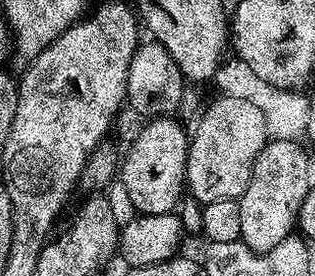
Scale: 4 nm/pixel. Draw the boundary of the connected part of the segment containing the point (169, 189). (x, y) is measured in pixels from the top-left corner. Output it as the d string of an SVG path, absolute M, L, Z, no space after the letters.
M157 117L132 141L128 154L118 165L118 179L126 187L137 214L162 215L171 213L179 205L186 189L188 172L189 134L172 117Z

